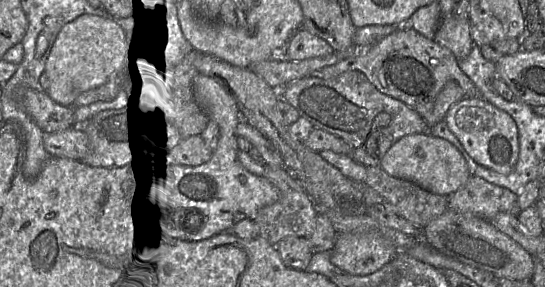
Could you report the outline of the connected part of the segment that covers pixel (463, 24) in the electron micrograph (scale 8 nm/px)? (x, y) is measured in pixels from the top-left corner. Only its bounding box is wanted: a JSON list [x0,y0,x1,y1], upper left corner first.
[433,16,473,61]

